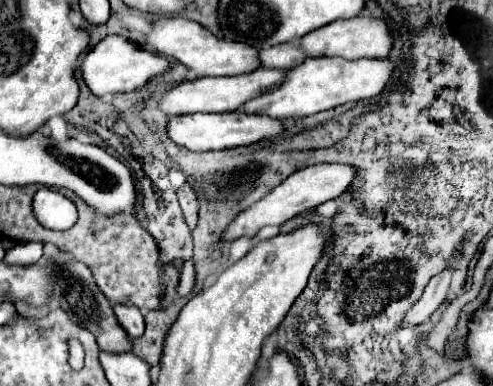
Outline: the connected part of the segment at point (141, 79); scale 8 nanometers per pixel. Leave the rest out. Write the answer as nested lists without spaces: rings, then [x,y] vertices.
[[[107,36],[93,50],[89,50],[81,62],[81,76],[95,96],[131,92],[147,84],[151,78],[167,72],[171,68],[169,60],[139,48],[137,44],[125,40],[123,36]]]

